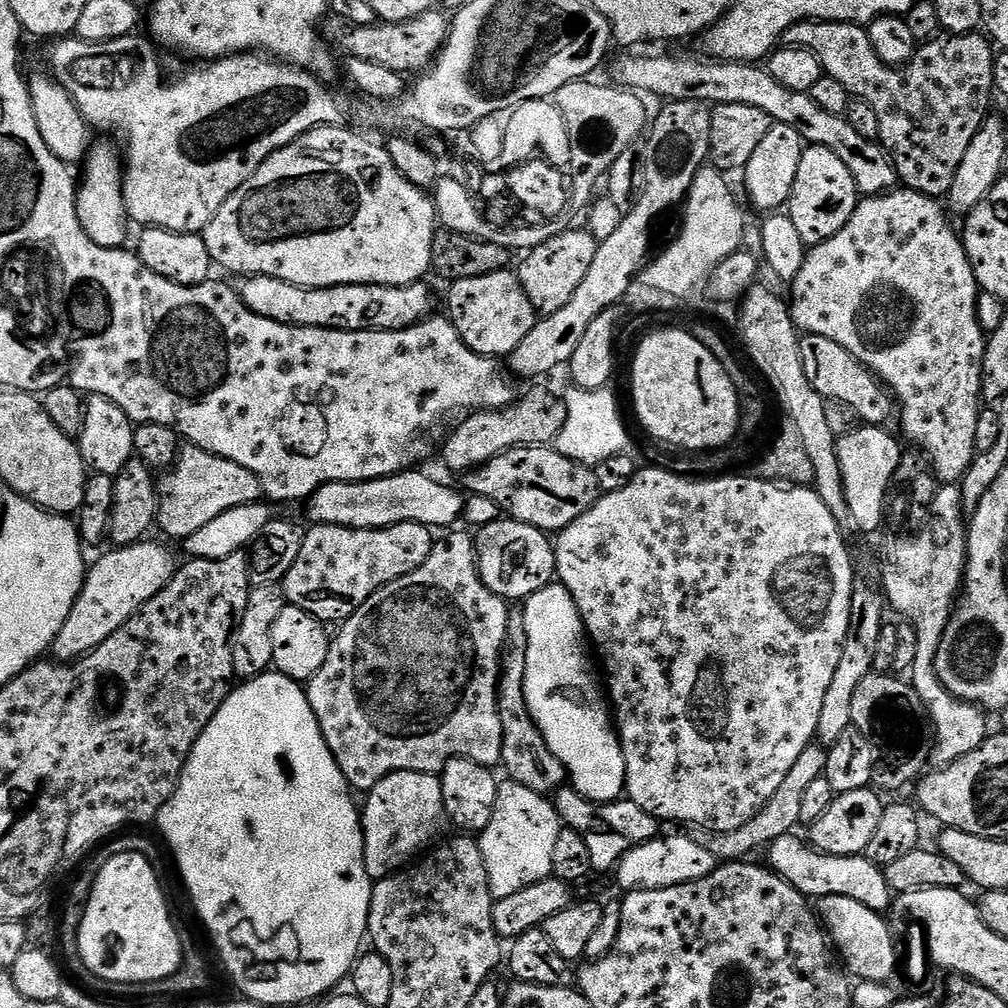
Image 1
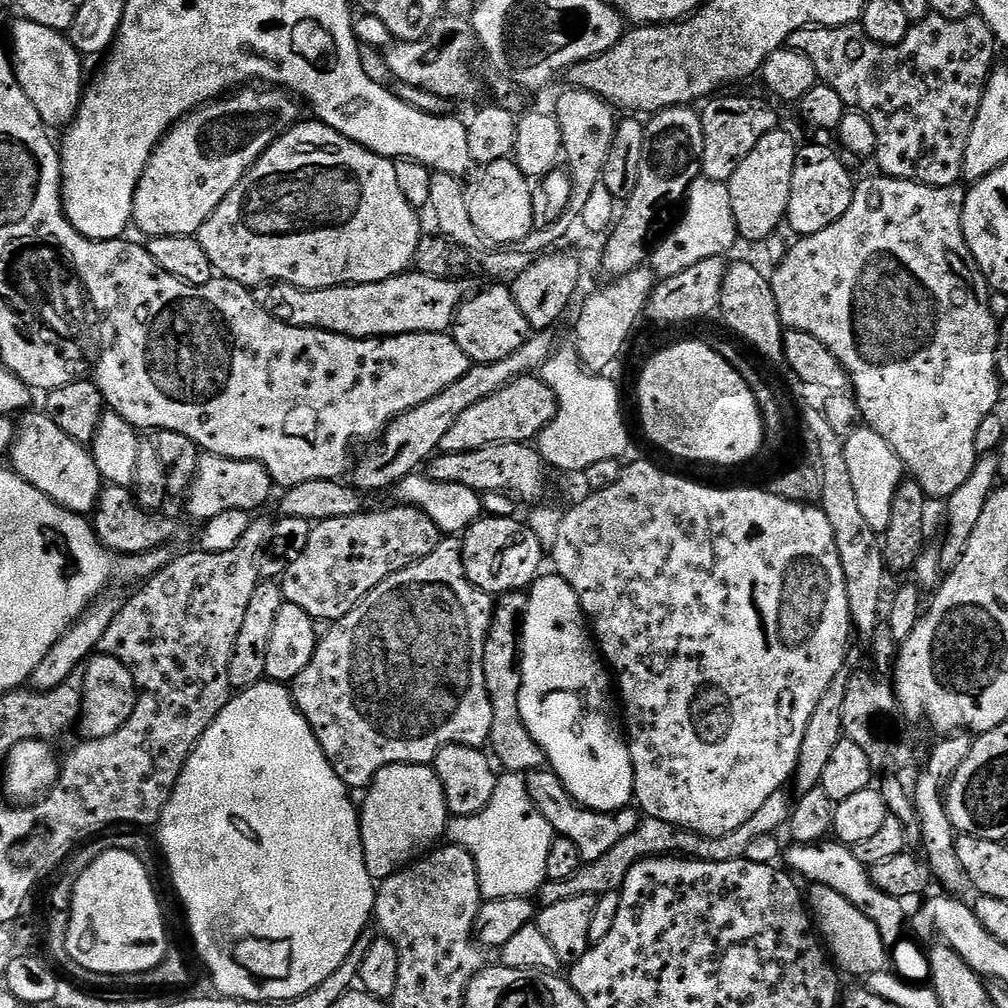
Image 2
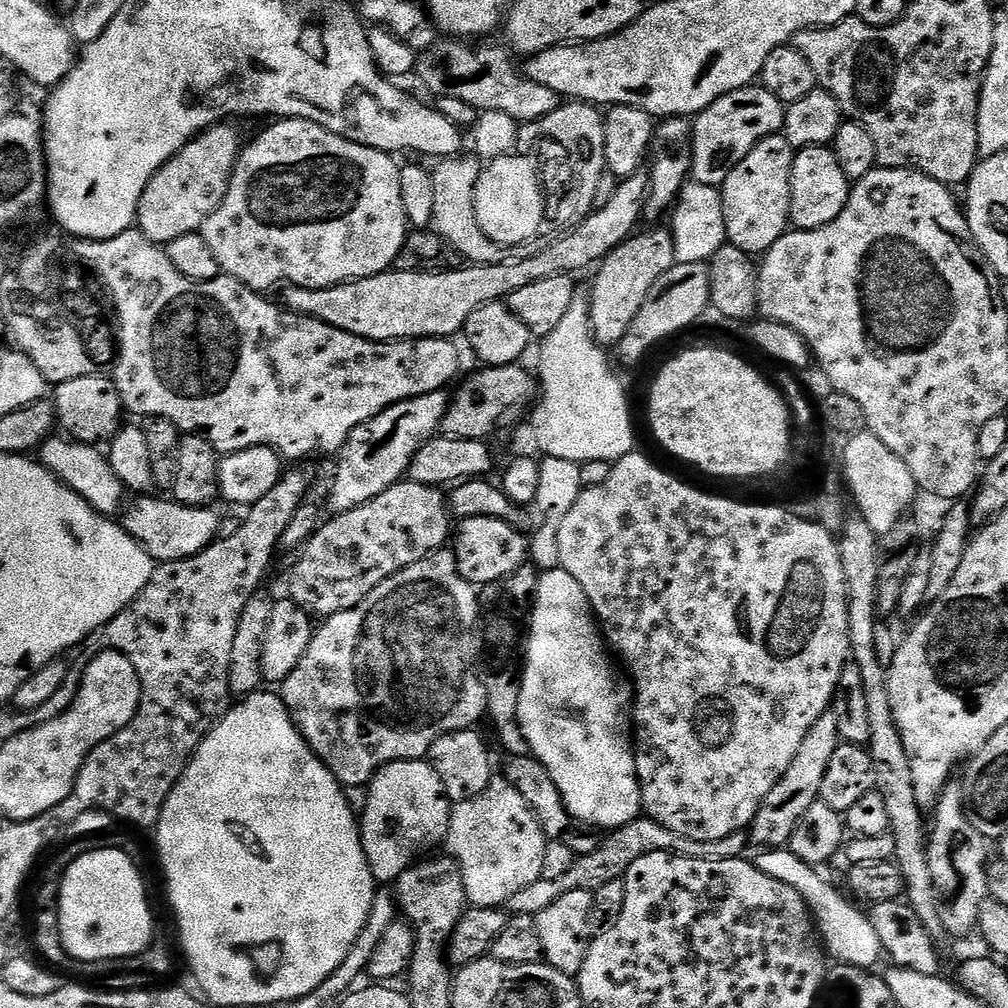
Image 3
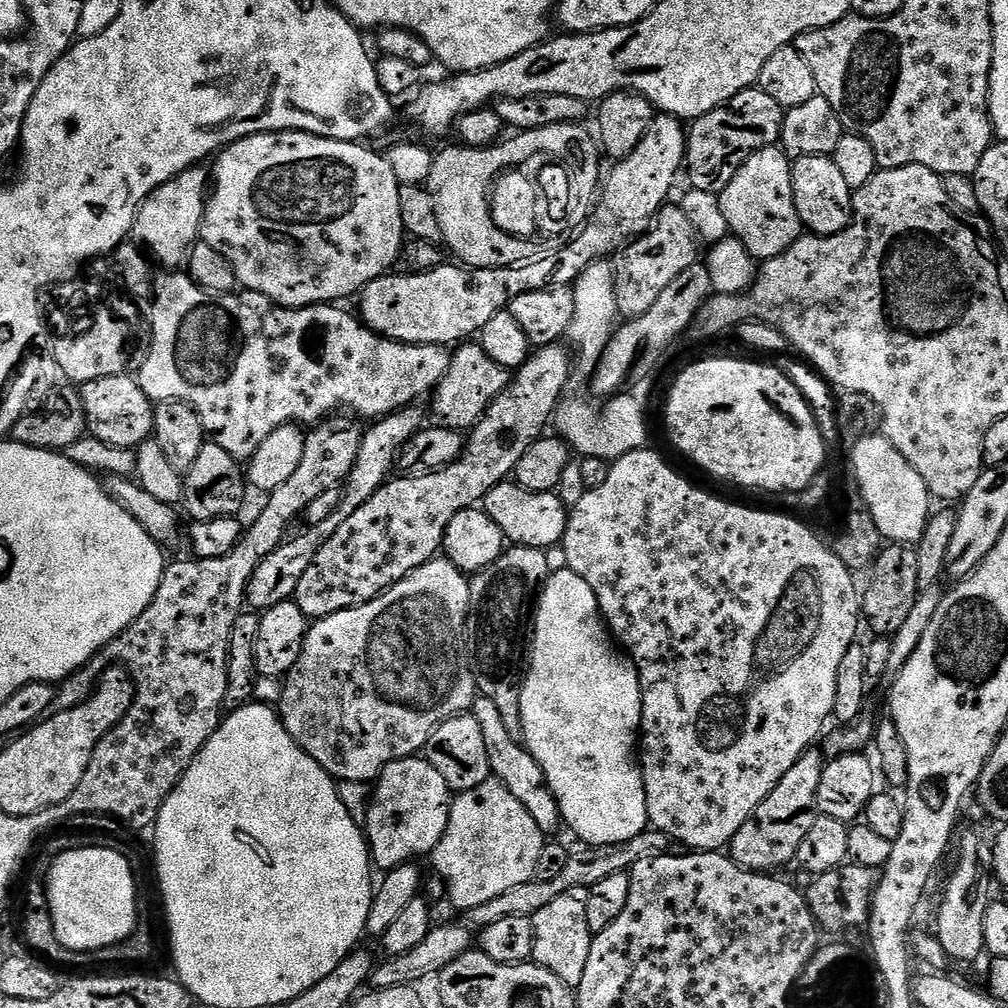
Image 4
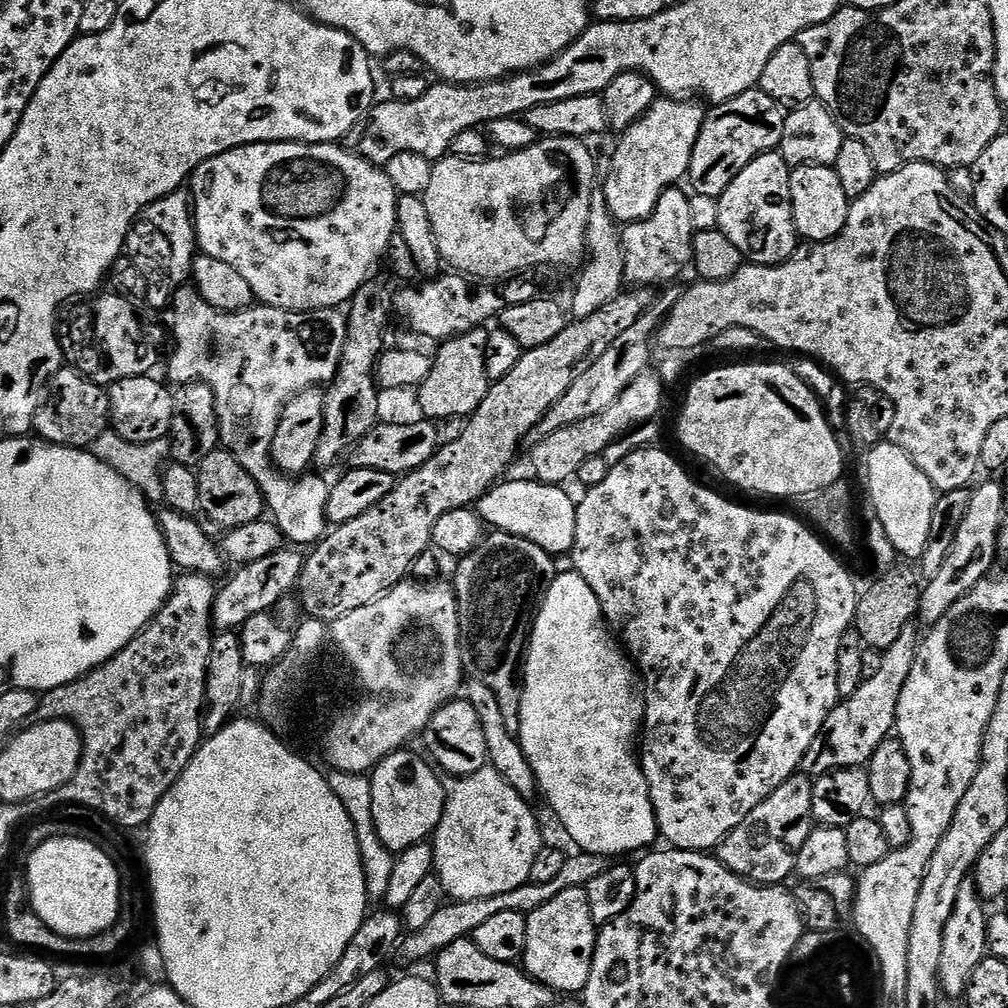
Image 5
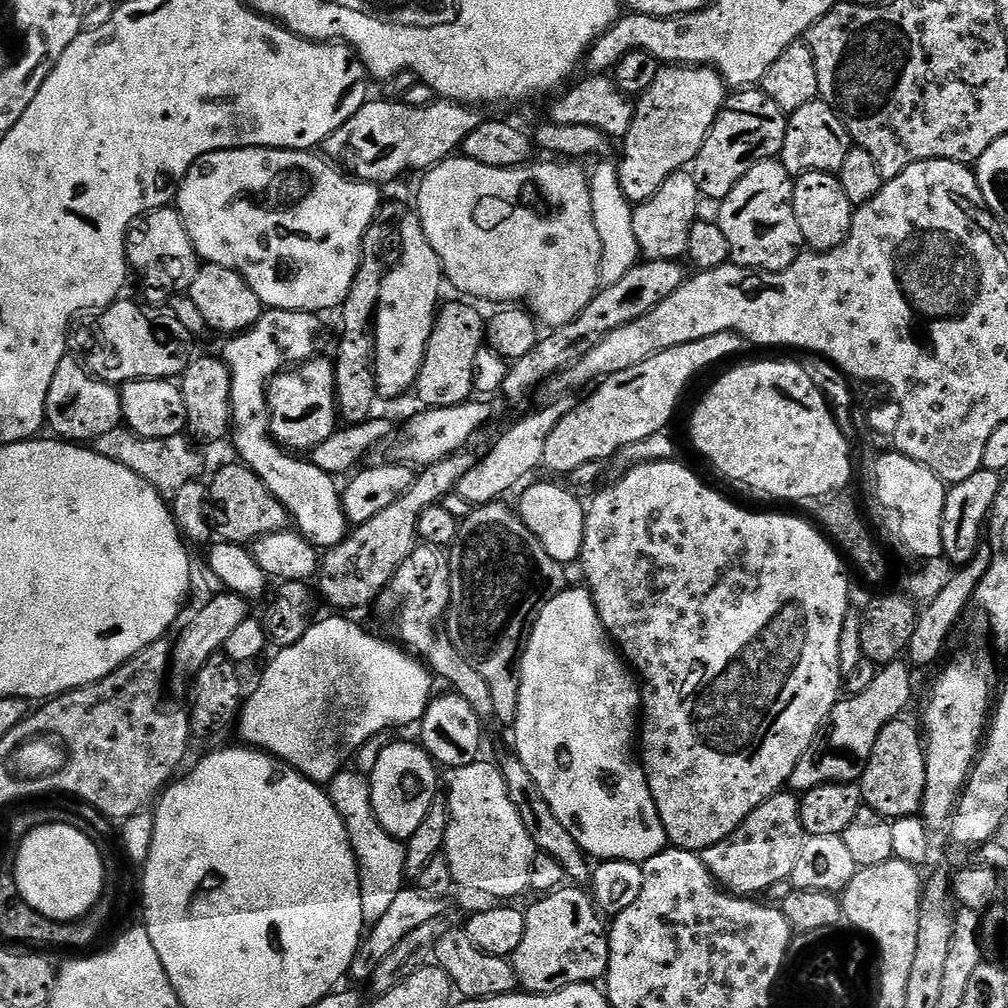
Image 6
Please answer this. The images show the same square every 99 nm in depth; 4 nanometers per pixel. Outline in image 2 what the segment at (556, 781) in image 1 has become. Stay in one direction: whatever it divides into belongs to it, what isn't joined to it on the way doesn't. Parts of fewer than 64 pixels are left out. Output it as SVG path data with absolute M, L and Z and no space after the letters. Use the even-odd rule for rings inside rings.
M527 591L505 592L504 595L495 597L490 630L483 650L486 686L490 693L490 702L494 706L494 722L488 739L490 752L495 763L504 772L521 774L541 771L546 764L542 746L538 746L538 742L534 742L530 730L526 730L526 722L522 720L520 713L522 617L527 608Z

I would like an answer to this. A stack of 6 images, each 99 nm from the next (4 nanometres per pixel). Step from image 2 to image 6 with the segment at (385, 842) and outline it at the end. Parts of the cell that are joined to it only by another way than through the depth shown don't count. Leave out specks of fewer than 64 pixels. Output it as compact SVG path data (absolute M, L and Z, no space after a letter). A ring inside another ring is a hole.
M393 742L385 746L378 755L370 783L374 814L378 822L382 822L382 830L386 830L386 834L406 842L410 834L422 826L422 818L426 818L426 810L430 810L432 800L438 794L436 771L437 765L419 743Z

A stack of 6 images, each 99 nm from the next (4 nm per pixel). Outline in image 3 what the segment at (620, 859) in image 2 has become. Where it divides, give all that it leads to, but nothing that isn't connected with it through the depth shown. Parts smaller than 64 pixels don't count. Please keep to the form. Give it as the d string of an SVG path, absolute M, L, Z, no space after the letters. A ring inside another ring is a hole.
M647 818L631 820L626 826L611 829L605 840L601 839L590 854L577 856L574 867L559 878L541 878L538 882L530 882L526 890L518 890L514 898L510 898L506 905L512 916L537 916L542 910L554 906L562 894L570 894L570 890L586 890L593 893L597 888L606 886L606 882L623 880L626 870L642 858L642 854L655 852L675 852L677 856L698 858L699 860L739 860L750 848L750 836L747 831L726 834L721 840L707 840L694 842L694 838L686 838L682 834L674 834L674 830L666 830L666 826L658 826L658 822Z

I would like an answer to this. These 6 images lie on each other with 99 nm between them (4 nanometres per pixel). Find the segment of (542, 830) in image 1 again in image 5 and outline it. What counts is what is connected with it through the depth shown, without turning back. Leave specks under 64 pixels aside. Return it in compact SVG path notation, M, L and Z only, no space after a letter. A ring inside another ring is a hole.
M491 766L469 776L444 780L444 813L430 843L436 863L434 875L440 879L445 893L452 900L494 898L494 894L510 894L510 890L518 890L518 886L529 883L534 858L546 844L546 840L540 837L540 824L532 813L532 807Z

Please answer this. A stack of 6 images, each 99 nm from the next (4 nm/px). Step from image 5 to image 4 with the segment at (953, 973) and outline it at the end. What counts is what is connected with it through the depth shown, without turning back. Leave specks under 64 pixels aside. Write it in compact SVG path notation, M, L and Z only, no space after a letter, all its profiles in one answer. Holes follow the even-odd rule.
M961 831L958 836L960 857L956 860L956 869L944 888L944 897L940 900L940 909L936 912L936 928L934 934L938 942L942 942L942 950L949 961L968 964L979 956L985 955L982 938L982 918L986 918L986 910L994 899L992 884L992 844L984 841L976 832Z

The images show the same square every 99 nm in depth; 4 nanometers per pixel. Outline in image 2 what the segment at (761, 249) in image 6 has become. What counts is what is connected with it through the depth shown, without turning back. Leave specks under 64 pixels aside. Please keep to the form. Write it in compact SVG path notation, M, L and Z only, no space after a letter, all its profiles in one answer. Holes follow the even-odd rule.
M777 130L766 134L746 158L734 170L726 182L730 194L730 206L734 210L734 222L739 239L763 242L770 236L777 235L779 224L785 223L790 202L790 178L794 174L794 162L798 143L788 132Z

